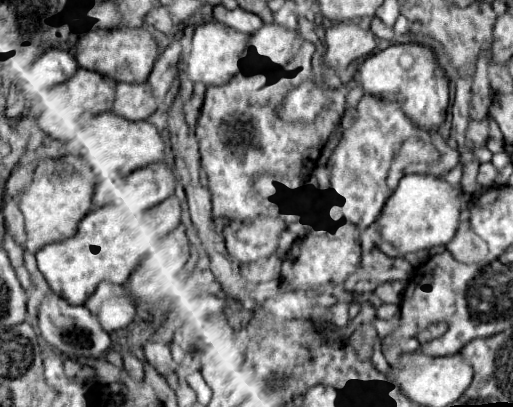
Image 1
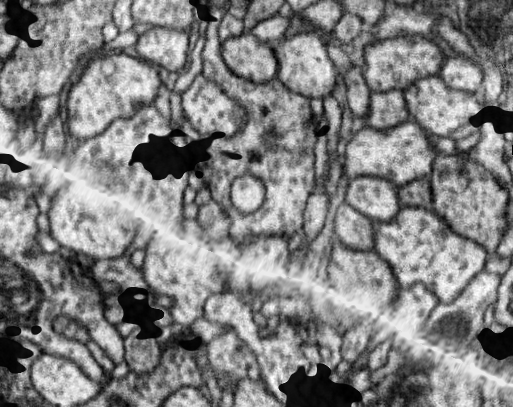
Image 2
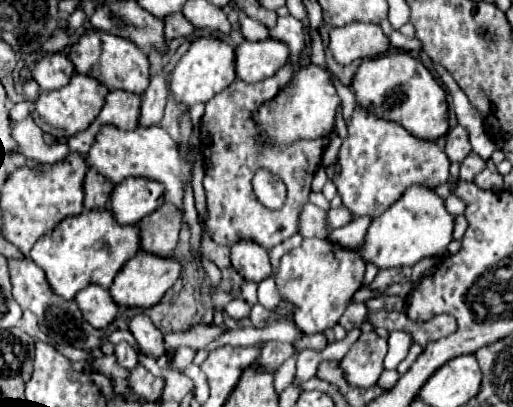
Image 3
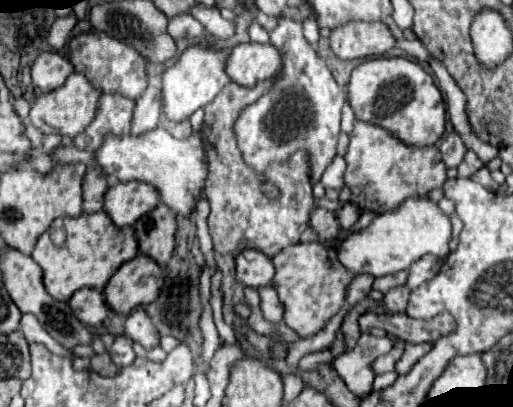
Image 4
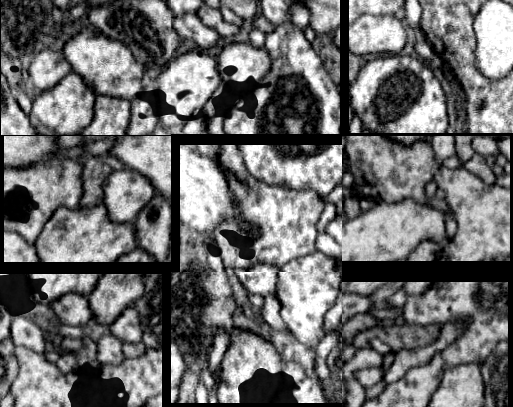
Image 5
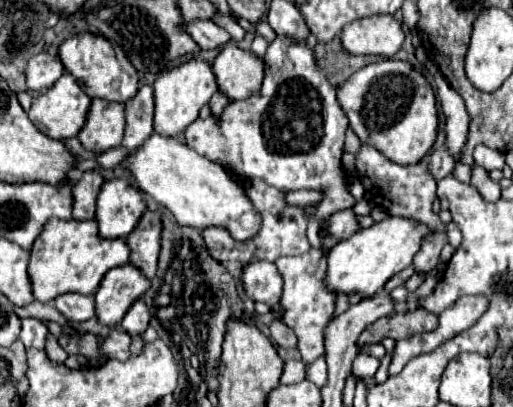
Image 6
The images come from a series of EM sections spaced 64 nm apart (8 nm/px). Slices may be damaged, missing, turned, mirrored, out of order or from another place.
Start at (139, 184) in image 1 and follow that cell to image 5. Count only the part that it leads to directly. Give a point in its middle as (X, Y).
(126, 194)

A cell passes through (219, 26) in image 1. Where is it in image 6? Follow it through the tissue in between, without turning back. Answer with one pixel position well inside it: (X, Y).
(180, 94)

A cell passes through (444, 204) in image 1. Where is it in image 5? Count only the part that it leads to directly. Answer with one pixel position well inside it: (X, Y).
(390, 232)

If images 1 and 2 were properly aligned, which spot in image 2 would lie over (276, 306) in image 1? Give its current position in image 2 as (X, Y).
(228, 307)

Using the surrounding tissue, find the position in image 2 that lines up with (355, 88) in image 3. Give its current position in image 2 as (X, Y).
(162, 91)

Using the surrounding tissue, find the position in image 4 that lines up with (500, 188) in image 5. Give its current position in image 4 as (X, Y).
(504, 199)

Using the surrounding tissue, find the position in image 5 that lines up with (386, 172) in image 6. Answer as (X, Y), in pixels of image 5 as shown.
(382, 161)

